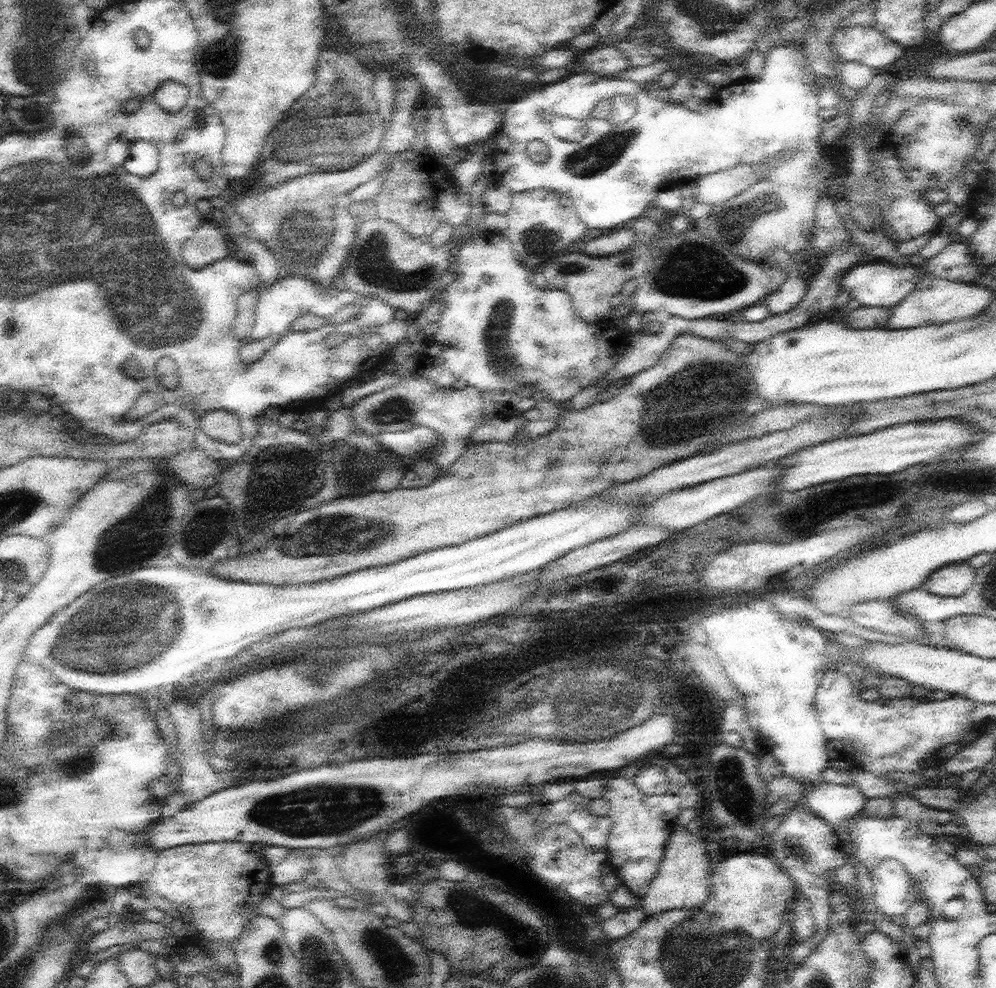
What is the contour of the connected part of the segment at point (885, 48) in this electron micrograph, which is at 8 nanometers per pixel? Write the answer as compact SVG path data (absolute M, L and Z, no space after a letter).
M854 26L848 32L838 32L831 40L833 57L877 70L898 66L905 58L905 50L904 46L873 27Z

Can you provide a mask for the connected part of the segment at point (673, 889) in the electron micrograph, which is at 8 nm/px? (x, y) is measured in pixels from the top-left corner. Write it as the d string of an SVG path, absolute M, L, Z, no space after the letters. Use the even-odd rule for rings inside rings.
M675 825L668 837L666 850L658 874L650 883L644 897L645 913L648 917L674 909L696 909L702 906L710 896L711 872L715 865L708 854L708 846L698 833L688 833L685 827Z

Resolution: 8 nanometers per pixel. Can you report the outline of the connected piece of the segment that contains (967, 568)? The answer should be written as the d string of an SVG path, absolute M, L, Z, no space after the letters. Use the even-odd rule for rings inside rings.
M968 561L952 563L930 574L924 586L930 594L956 598L970 590L976 580L976 574L977 570L972 568Z

